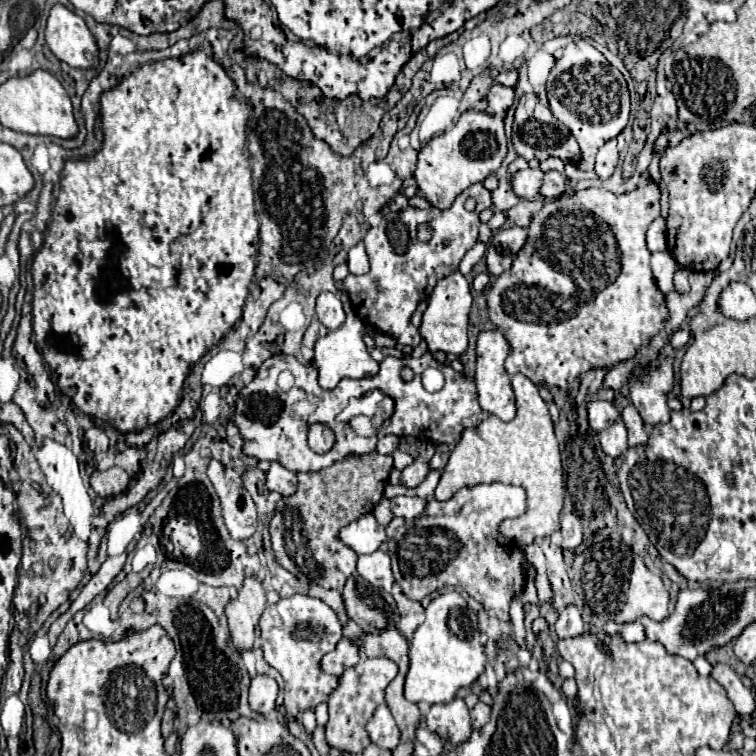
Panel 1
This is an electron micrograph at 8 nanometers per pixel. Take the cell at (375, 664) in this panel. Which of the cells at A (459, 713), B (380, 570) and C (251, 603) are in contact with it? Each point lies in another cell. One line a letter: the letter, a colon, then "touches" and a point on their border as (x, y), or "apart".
A: apart
B: apart
C: apart

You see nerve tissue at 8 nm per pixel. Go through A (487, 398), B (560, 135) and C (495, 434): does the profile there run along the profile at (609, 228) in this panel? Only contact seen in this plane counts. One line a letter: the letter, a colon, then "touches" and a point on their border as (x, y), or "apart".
A: touches (509, 350)
B: apart
C: touches (526, 376)

